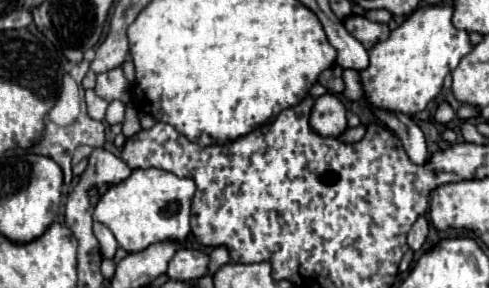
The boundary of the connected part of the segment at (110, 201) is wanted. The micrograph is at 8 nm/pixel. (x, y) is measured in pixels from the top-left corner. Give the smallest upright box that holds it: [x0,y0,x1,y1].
[94,169,196,253]

